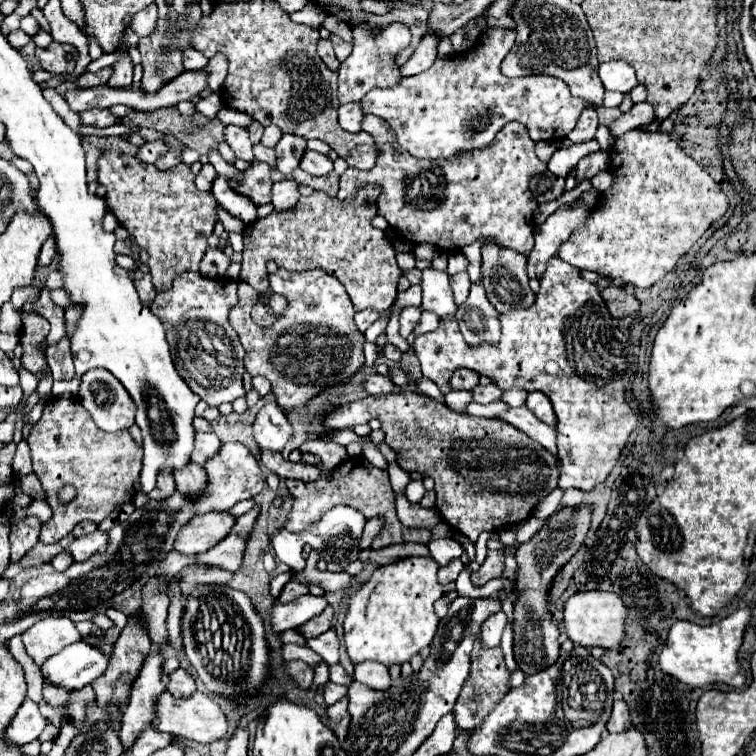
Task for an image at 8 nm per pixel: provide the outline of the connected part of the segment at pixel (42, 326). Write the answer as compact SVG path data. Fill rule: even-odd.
M23 312L21 320L23 320L23 328L19 334L19 344L23 346L21 366L29 370L37 380L41 380L49 366L45 358L45 338L49 334L49 322L33 312Z

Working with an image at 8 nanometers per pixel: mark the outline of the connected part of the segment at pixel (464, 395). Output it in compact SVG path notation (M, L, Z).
M451 390L445 396L445 404L457 412L465 412L465 408L469 406L469 402L473 402L469 390Z

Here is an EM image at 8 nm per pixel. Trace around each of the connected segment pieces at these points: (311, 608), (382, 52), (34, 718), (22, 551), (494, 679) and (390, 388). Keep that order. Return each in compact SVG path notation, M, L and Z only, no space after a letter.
M305 594L299 596L297 600L289 602L289 604L275 604L273 612L271 612L271 628L275 632L283 632L289 628L297 628L305 622L309 622L311 618L319 616L327 606L327 598L325 596L313 596L313 594Z
M359 22L359 26L353 26L353 52L339 68L339 102L359 102L367 90L373 88L391 88L397 86L397 82L403 78L401 68L397 66L395 58L397 54L407 48L411 42L411 32L403 22L393 22L387 26L371 26L369 22Z
M25 700L7 728L7 738L15 744L27 744L45 730L45 718L33 700Z
M27 516L11 526L11 560L13 562L19 562L19 558L25 556L35 542L39 542L39 530L41 530L41 520L37 516Z
M477 638L473 654L471 654L471 674L459 694L459 702L455 704L455 710L453 710L457 726L463 730L469 730L469 732L475 730L475 726L479 726L479 722L483 722L483 718L493 710L493 706L499 704L499 698L503 698L503 694L509 692L509 680L511 680L511 672L507 670L503 650L501 648L479 650L479 638Z
M371 374L365 382L363 382L365 390L373 396L387 396L391 392L397 392L397 386L391 382L391 378L381 376L381 374Z

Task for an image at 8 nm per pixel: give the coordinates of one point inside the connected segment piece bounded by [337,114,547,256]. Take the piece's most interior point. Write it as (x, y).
(449, 203)

